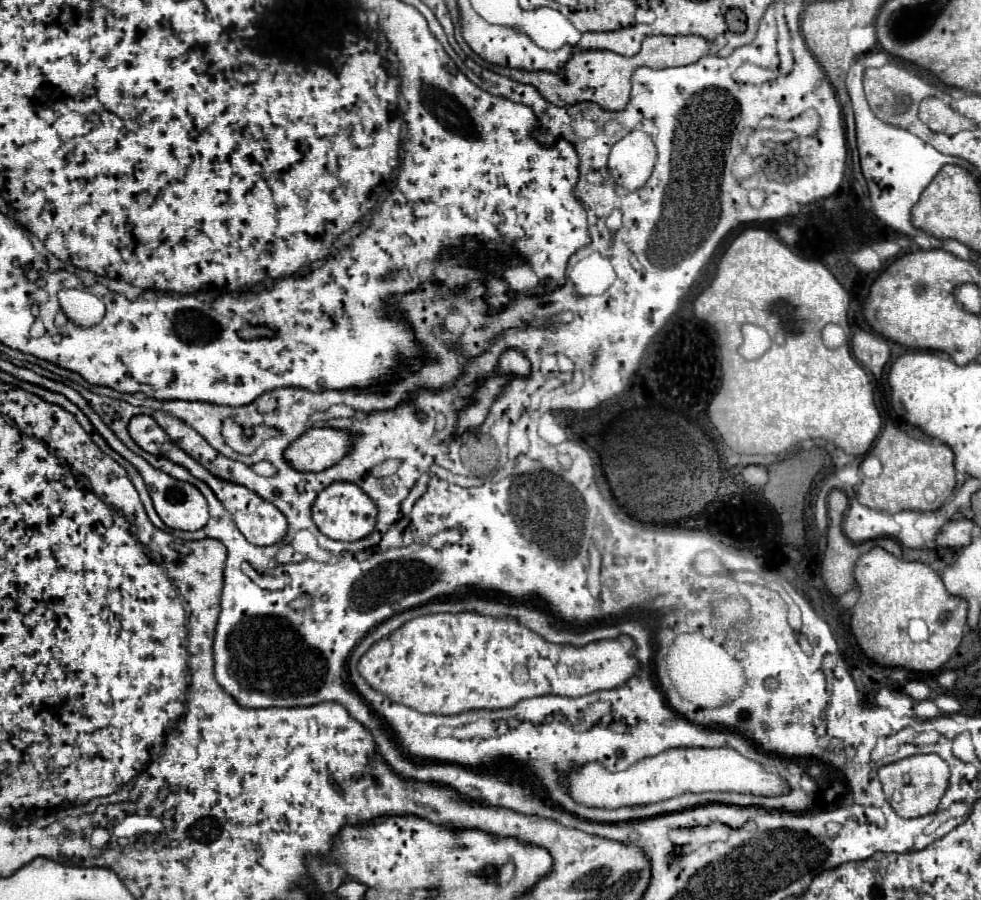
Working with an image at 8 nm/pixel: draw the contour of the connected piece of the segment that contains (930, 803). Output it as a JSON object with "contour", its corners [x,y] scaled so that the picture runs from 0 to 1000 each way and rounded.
{"contour":[[[934,838],[928,842],[919,842],[915,847],[897,851],[895,864],[913,904],[919,909],[936,909],[936,907],[950,904],[956,900],[958,887],[966,876],[968,856],[966,856],[966,849],[956,838]]]}

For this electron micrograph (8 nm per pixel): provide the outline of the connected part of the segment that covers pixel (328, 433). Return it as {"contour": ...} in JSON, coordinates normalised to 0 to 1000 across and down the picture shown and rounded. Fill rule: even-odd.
{"contour":[[[316,476],[292,500],[292,511],[306,524],[326,524],[347,513],[359,498],[361,482],[345,476]]]}

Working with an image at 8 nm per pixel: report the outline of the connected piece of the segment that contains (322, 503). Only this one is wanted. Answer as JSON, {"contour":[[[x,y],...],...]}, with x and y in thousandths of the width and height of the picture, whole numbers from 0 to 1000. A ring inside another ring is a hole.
{"contour":[[[340,536],[332,544],[328,544],[320,558],[318,576],[328,593],[338,600],[369,600],[381,591],[385,562],[381,556],[361,536]]]}

